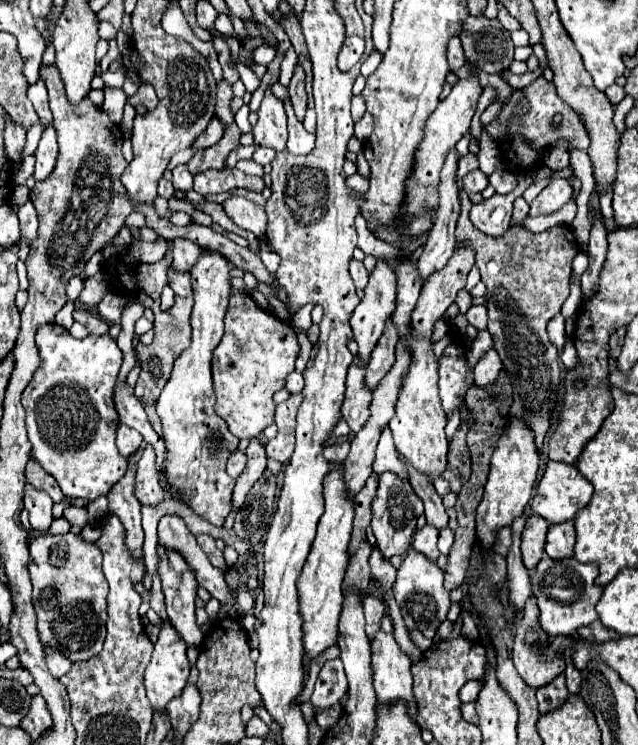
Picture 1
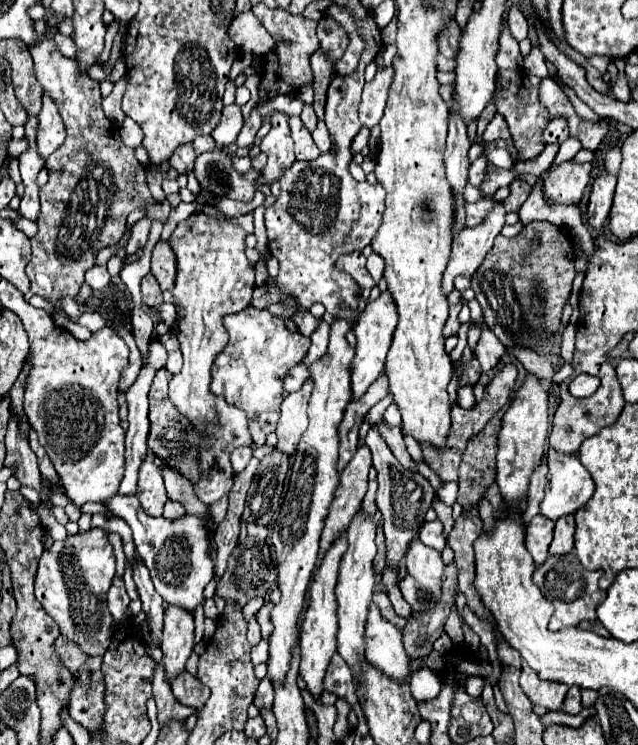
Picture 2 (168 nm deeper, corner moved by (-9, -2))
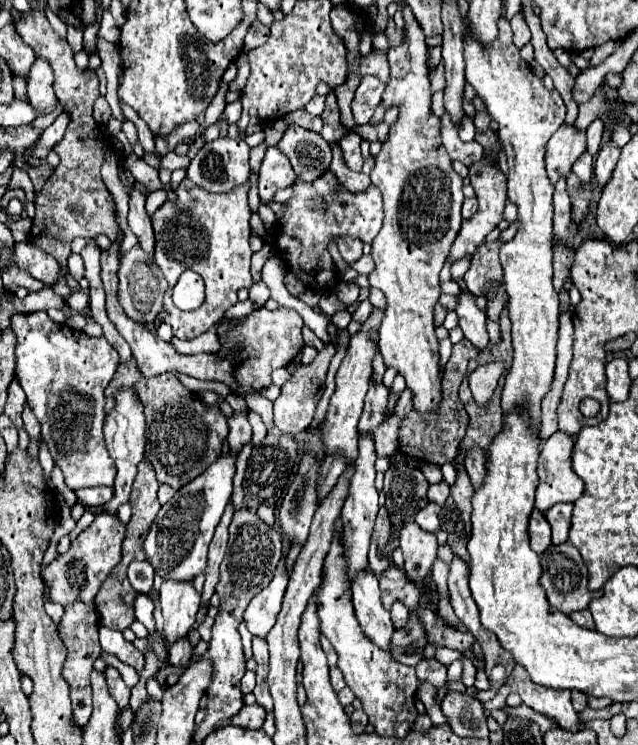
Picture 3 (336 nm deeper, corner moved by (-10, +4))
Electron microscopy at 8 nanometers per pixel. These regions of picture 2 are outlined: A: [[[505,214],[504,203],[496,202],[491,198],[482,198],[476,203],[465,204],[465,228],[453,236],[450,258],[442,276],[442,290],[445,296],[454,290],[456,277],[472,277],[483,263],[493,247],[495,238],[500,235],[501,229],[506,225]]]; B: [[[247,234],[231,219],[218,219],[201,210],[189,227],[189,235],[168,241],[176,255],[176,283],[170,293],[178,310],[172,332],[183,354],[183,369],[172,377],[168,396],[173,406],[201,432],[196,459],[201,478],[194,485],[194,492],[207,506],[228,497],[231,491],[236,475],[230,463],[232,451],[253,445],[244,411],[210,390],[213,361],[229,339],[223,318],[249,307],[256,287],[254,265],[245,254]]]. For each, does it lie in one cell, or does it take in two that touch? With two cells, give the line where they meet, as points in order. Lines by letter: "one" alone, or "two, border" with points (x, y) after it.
A: two, border (495, 201), (492, 208), (477, 224), (465, 226)
B: one

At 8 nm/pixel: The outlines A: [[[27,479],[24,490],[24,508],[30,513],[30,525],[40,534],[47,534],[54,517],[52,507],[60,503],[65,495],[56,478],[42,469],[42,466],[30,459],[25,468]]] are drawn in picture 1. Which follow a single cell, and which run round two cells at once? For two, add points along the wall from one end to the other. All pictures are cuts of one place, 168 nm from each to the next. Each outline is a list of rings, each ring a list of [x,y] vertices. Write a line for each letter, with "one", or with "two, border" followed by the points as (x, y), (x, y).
A: two, border (26, 482), (36, 489), (43, 490), (54, 503)

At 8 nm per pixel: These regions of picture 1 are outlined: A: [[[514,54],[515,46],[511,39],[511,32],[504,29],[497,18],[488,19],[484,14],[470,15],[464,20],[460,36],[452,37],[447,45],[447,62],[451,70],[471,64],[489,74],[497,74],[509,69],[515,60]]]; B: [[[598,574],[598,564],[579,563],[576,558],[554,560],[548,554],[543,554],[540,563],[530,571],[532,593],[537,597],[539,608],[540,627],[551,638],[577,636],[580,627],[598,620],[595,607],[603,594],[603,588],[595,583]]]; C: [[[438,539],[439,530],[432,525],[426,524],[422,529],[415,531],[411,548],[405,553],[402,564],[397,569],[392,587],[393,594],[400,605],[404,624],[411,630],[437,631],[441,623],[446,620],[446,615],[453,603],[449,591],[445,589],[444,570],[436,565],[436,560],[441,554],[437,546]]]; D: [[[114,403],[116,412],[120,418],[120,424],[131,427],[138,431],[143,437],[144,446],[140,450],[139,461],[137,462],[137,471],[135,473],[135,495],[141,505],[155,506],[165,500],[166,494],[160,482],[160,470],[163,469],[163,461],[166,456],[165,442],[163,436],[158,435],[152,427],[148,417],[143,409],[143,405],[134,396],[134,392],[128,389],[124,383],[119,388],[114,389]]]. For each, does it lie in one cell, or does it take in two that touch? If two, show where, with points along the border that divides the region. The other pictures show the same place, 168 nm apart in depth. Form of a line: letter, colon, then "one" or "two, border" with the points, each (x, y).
A: two, border (459, 36), (458, 38), (467, 63)
B: one
C: two, border (411, 548), (413, 547), (435, 563)
D: two, border (144, 444), (148, 443), (155, 453), (156, 468), (159, 471)

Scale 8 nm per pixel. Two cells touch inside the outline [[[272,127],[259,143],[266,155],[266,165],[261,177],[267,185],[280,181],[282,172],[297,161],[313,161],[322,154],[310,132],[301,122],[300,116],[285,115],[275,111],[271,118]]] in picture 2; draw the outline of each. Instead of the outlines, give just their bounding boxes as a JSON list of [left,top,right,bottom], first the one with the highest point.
[[259,111,296,185],[288,116,322,161]]

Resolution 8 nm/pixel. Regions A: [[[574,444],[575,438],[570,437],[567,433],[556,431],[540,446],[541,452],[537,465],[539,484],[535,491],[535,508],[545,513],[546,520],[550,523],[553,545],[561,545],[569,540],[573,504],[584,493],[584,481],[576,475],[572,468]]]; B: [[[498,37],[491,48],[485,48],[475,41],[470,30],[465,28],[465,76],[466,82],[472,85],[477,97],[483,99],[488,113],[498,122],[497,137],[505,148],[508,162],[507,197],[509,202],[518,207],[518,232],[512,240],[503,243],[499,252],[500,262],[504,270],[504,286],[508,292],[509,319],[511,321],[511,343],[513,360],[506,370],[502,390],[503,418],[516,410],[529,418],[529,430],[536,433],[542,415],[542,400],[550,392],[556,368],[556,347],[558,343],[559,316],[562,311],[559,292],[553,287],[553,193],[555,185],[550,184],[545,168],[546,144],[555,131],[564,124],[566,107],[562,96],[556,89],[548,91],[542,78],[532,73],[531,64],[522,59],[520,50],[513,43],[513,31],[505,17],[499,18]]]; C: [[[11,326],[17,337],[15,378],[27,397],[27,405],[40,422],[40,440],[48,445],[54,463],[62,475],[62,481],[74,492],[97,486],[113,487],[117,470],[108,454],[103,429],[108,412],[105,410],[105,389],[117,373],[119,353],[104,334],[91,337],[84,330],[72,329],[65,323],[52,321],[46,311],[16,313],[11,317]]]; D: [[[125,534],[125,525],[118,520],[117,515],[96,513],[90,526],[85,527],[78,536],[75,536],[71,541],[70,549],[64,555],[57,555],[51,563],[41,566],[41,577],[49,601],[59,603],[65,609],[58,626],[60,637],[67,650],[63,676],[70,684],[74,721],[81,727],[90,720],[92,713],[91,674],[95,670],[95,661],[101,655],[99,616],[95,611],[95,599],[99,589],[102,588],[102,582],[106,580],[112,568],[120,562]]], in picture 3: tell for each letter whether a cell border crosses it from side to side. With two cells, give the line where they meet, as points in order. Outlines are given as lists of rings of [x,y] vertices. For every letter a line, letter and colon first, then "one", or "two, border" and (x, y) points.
A: two, border (573, 503), (556, 503), (545, 513)
B: one
C: one
D: two, border (64, 606), (79, 601), (94, 608)

